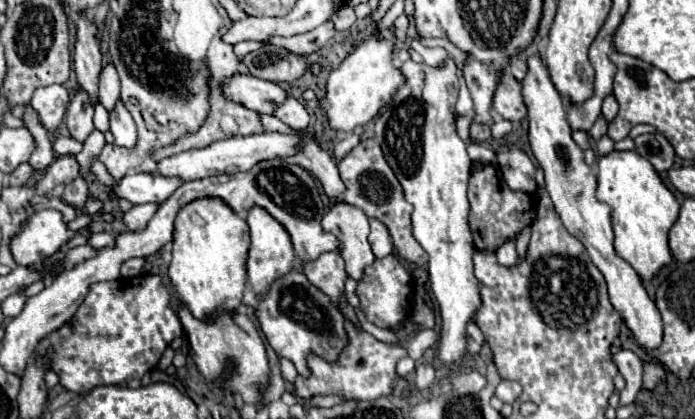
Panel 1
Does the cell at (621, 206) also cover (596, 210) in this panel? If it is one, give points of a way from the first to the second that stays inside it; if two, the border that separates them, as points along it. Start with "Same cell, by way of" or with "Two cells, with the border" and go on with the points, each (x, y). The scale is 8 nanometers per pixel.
Two cells, with the border (595, 167), (597, 176), (596, 197), (611, 207), (611, 224), (614, 234), (613, 246), (618, 257), (626, 261)

